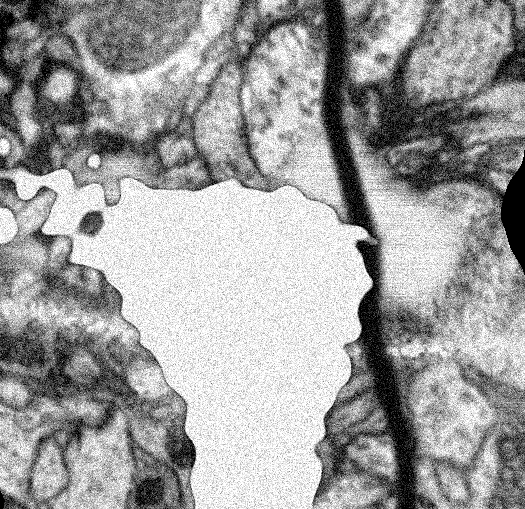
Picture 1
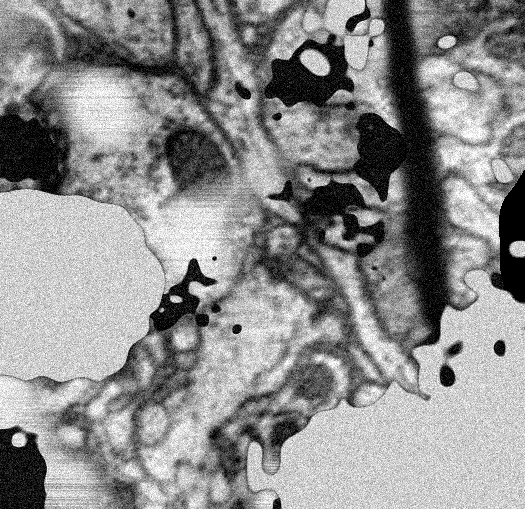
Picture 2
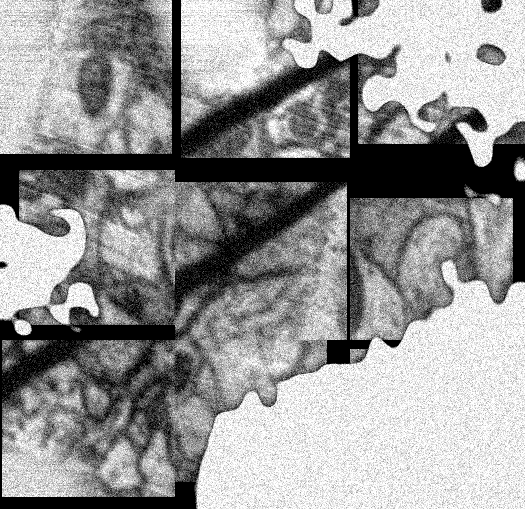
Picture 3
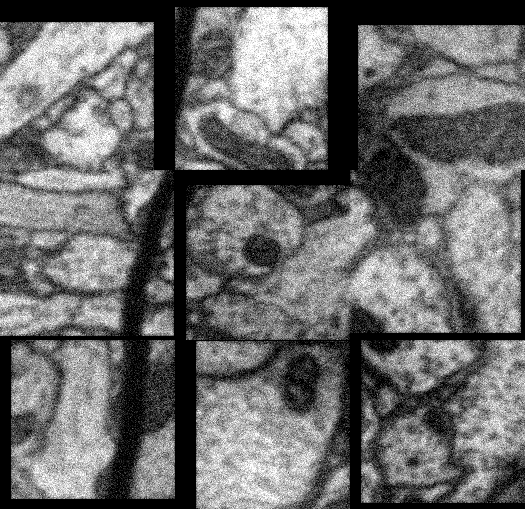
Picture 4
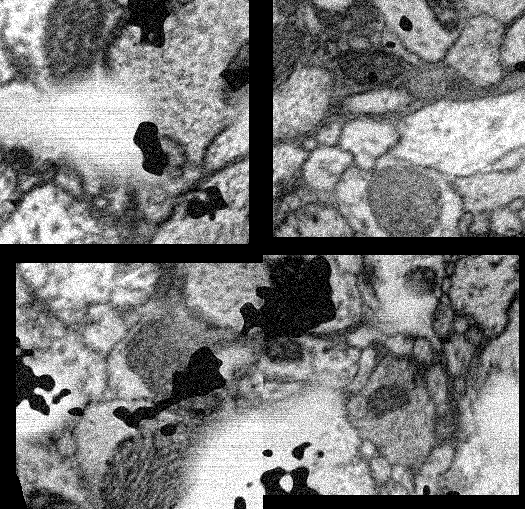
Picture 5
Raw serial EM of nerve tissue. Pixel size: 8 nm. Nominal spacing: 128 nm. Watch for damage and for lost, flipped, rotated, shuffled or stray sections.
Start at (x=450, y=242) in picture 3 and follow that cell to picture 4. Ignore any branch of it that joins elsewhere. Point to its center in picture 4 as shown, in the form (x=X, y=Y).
(x=95, y=263)

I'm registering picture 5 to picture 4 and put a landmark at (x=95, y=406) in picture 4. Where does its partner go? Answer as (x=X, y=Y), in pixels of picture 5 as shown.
(x=394, y=0)

